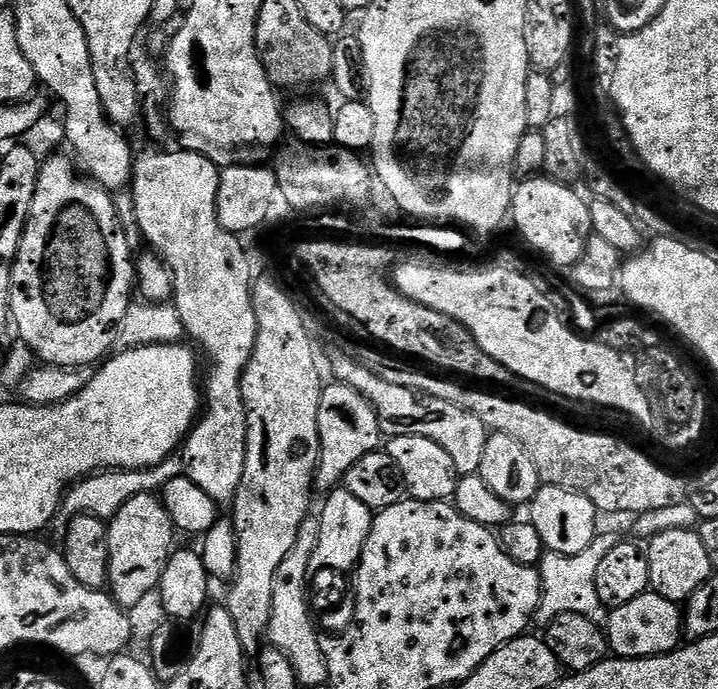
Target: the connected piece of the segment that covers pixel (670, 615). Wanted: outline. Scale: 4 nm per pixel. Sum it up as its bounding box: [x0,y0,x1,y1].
[606,590,683,660]

